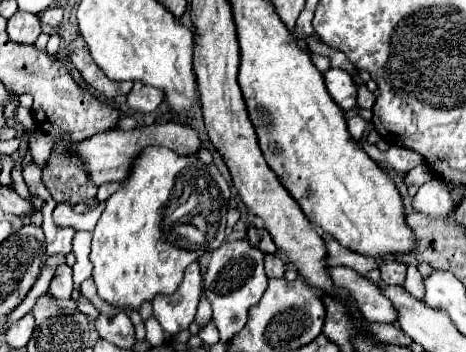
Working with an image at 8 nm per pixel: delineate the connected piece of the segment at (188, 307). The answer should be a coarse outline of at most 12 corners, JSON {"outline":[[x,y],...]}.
{"outline":[[199,264],[175,294],[151,302],[161,328],[171,336],[189,328],[201,296]]}

